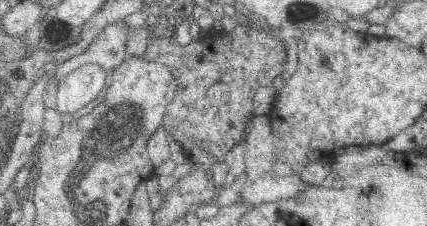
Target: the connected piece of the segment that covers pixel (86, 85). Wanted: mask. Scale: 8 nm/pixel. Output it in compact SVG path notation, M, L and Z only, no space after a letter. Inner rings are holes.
M85 64L85 68L77 68L67 73L58 83L55 96L59 112L73 114L81 110L91 100L95 101L105 88L105 72L101 66Z

